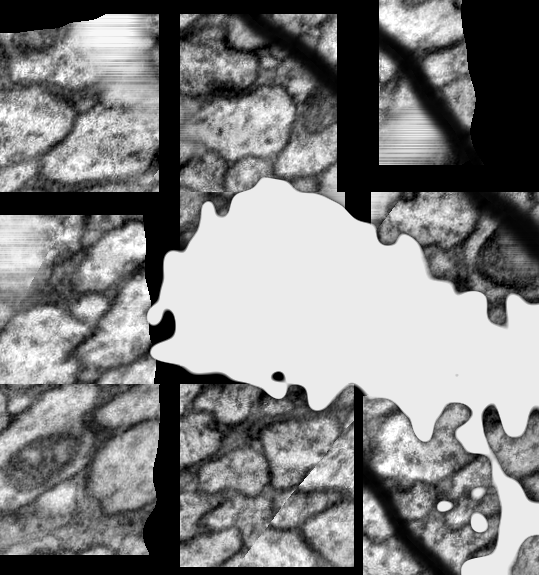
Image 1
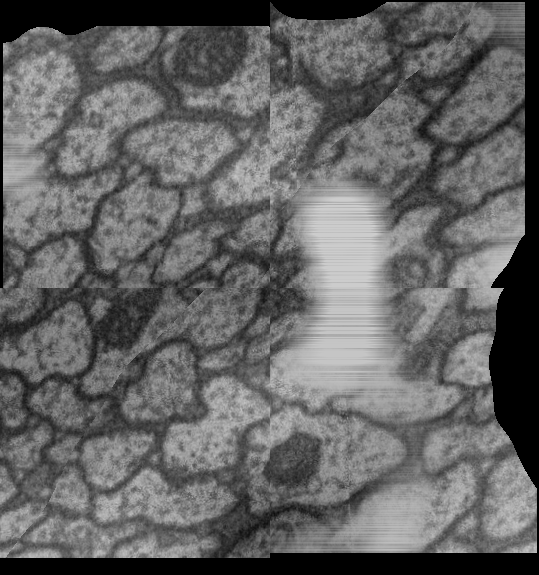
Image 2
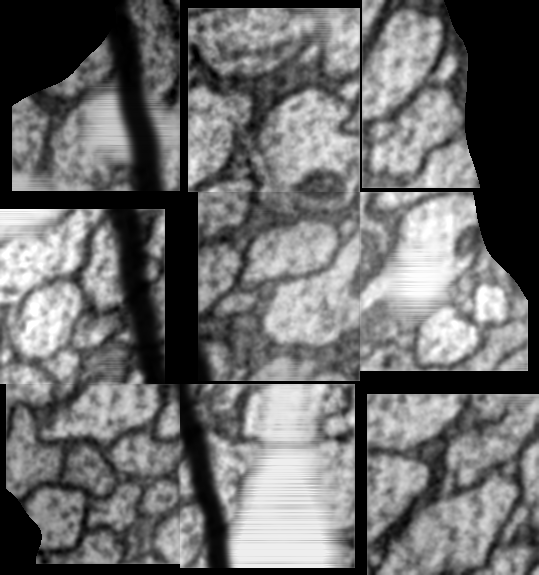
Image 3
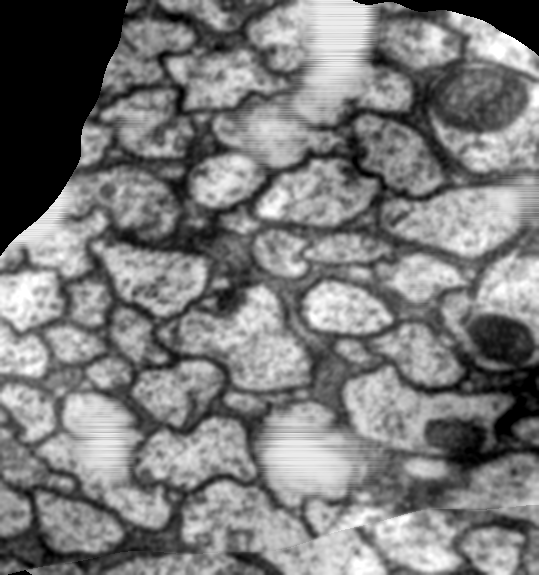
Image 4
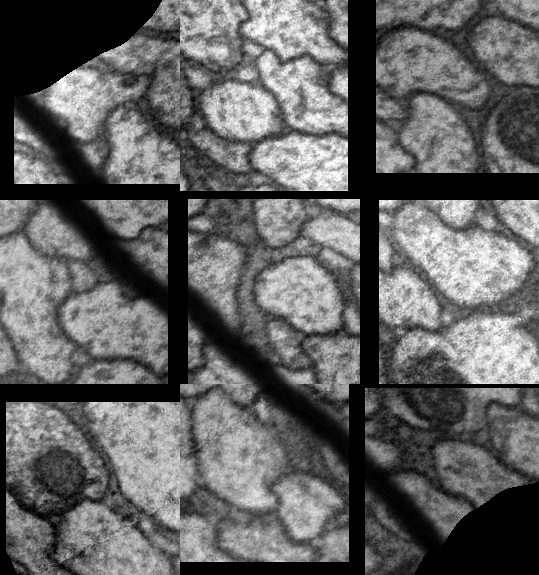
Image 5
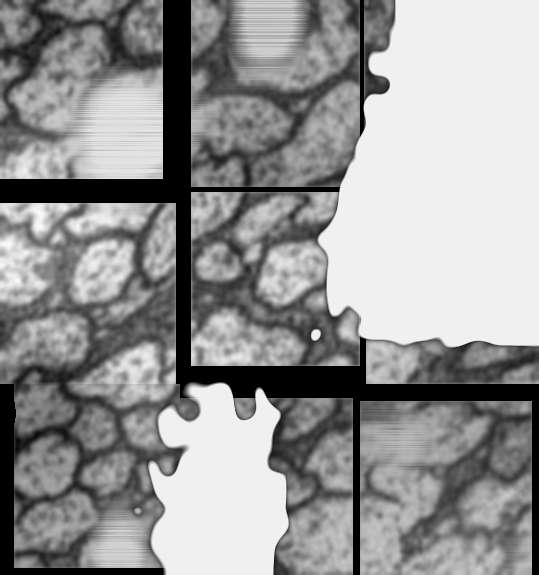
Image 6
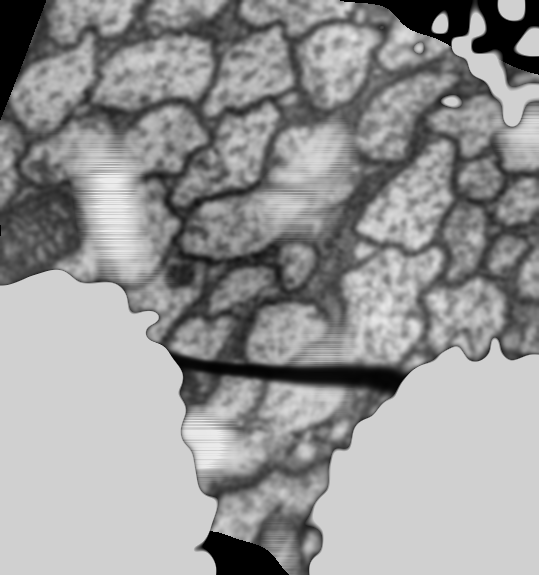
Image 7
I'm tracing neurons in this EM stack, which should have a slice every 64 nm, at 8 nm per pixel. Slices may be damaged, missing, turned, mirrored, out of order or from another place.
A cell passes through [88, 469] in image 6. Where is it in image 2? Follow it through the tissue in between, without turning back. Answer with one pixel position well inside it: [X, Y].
[23, 452]

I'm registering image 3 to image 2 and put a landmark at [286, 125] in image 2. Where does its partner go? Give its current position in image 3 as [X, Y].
[229, 117]

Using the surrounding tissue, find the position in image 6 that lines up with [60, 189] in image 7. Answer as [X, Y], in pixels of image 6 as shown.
[220, 38]

